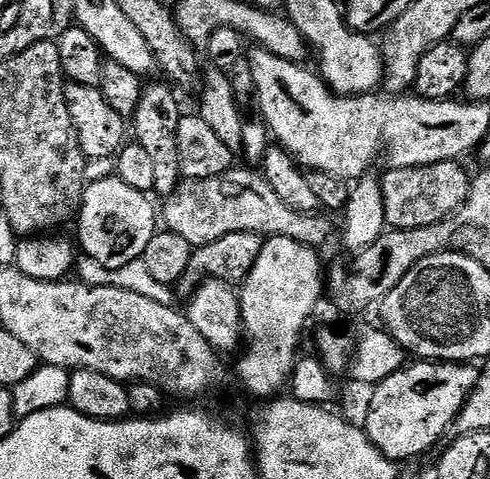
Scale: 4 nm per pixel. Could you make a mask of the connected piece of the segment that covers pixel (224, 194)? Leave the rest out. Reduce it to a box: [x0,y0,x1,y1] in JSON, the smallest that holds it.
[163,169,333,249]

